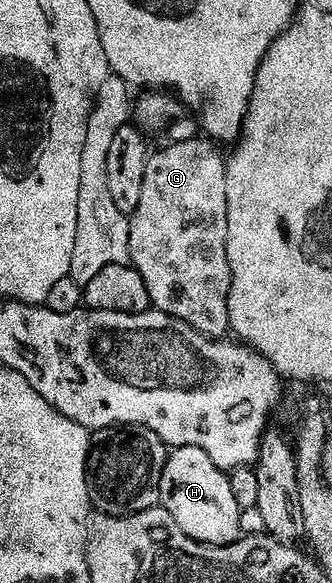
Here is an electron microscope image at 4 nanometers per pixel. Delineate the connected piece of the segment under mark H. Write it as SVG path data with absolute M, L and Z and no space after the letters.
M177 447L169 454L166 469L162 473L160 506L168 510L170 517L174 517L174 521L178 521L178 529L182 529L186 537L199 543L225 547L241 538L241 509L238 501L234 501L234 493L230 490L228 475L221 467L214 465L214 461L210 461L210 457L206 457L206 453L197 447Z

